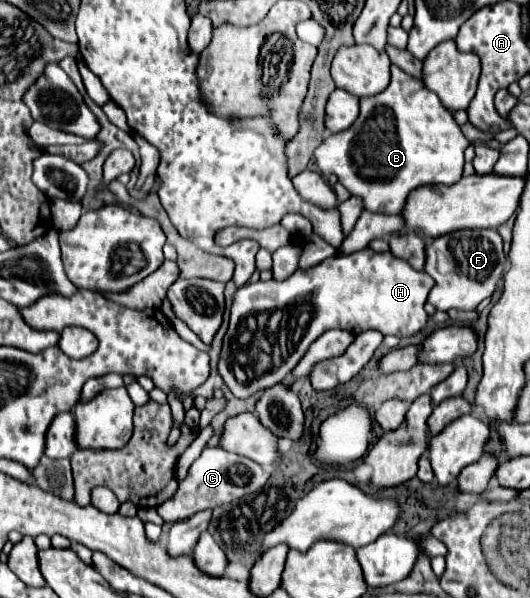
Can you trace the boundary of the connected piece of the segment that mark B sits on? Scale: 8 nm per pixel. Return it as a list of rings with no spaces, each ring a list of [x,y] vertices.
[[[392,67],[392,81],[390,85],[374,95],[360,99],[360,115],[342,133],[330,135],[316,151],[316,163],[322,173],[334,173],[338,181],[352,193],[364,199],[364,207],[372,213],[386,213],[394,215],[400,213],[408,193],[422,185],[454,185],[462,177],[464,167],[464,151],[470,143],[462,135],[460,127],[456,125],[452,113],[448,113],[440,99],[424,87],[424,83],[400,67]]]

